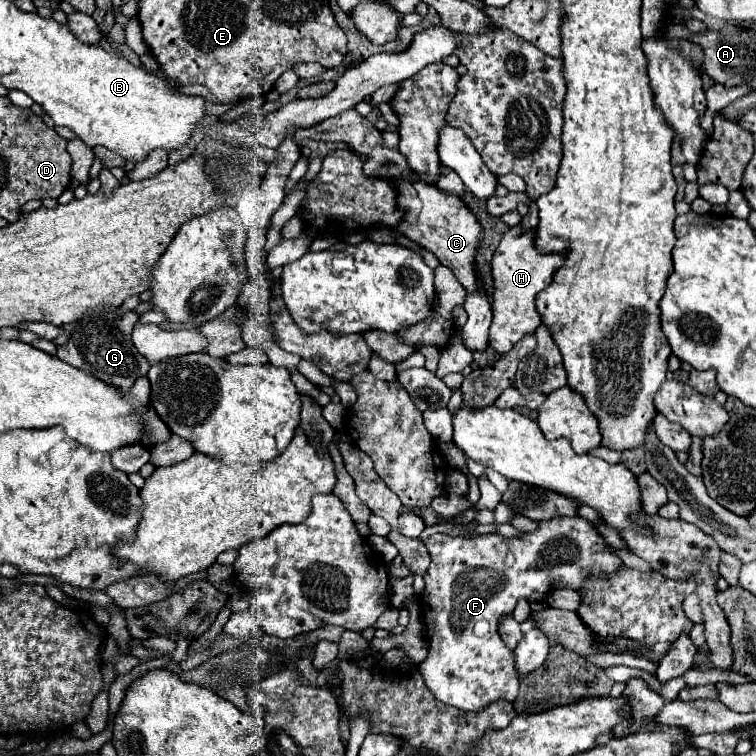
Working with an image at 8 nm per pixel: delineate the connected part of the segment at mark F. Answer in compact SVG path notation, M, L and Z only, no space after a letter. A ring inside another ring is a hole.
M578 515L538 521L536 531L524 531L520 537L514 539L504 539L500 533L470 533L458 537L434 533L424 541L424 545L432 557L430 569L424 575L426 589L420 597L420 603L424 605L422 619L428 631L428 657L422 665L418 665L418 669L436 699L462 711L480 711L492 701L506 699L512 703L518 697L520 675L516 671L514 651L510 651L498 635L498 625L506 615L512 615L520 599L530 599L532 593L548 595L556 589L580 591L588 579L610 577L624 567L622 559L596 531L596 525ZM520 541L526 543L518 549Z

